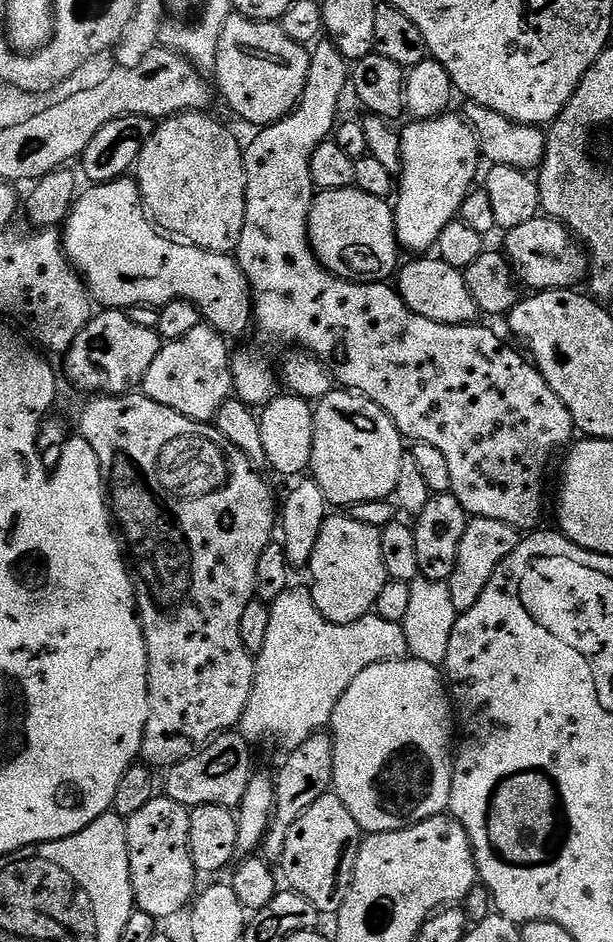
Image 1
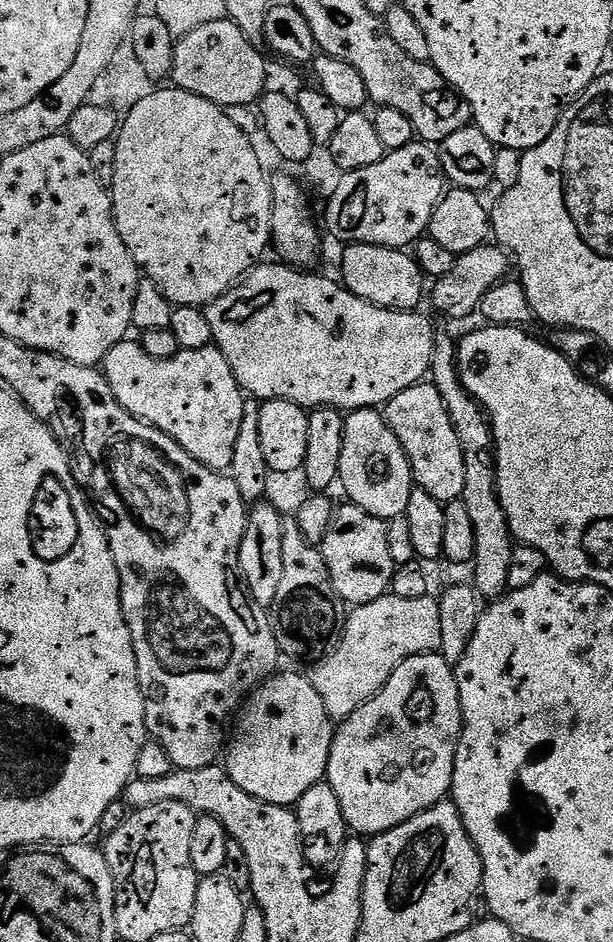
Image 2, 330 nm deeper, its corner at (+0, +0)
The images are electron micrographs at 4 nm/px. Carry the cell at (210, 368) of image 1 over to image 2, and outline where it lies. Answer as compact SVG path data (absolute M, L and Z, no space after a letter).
M129 338L106 354L102 371L114 398L134 418L174 438L202 466L223 473L231 469L246 396L219 348L182 350L174 358L159 360L150 358L139 342Z

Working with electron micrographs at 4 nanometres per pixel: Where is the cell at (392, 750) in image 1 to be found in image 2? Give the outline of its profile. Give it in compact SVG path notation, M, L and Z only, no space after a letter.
M440 654L411 656L402 662L402 666L390 674L380 693L358 706L358 710L354 710L354 714L350 714L335 729L332 737L326 782L334 794L338 794L338 806L342 806L344 821L349 829L364 838L380 836L441 803L452 790L454 758L463 728L453 665L448 664Z

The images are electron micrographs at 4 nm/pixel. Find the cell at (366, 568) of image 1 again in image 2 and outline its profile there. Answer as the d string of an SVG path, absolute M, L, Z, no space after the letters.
M344 502L332 513L330 530L318 545L328 567L334 590L338 590L345 605L369 604L389 595L396 564L390 558L387 523L362 510L357 504Z

